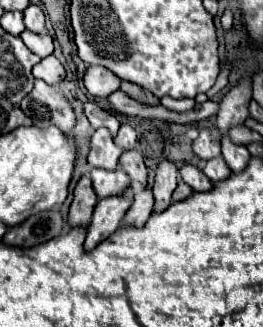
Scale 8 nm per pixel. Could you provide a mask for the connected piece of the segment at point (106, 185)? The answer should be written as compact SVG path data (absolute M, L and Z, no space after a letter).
M93 168L91 170L91 180L93 180L93 188L95 188L99 198L121 194L131 184L127 174L123 174L123 170L119 170L119 168L117 170Z

